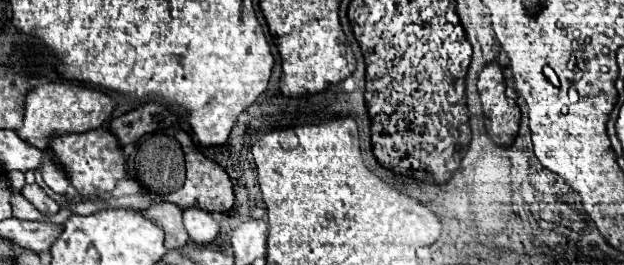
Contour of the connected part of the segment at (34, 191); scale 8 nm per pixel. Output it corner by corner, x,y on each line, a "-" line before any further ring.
32,183
32,185
24,185
20,191
36,209
40,209
46,215
54,215
60,211
60,205
56,203
56,199
52,199
40,185

